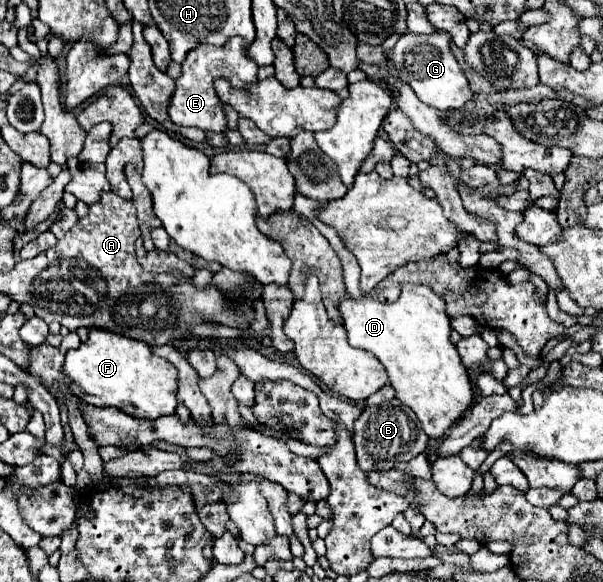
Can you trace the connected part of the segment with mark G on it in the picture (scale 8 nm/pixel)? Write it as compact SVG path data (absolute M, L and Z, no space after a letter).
M408 31L398 39L392 53L392 61L400 73L400 79L414 89L414 93L422 103L440 111L458 109L472 97L468 79L450 49L450 41L452 41L450 35L444 31L434 31L428 35L418 35Z

